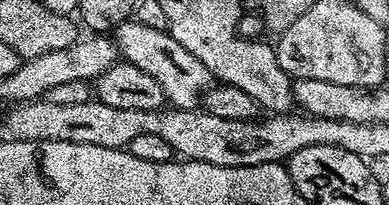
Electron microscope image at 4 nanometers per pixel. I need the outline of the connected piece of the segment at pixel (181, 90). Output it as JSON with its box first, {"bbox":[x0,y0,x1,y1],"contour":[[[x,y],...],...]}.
{"bbox":[115,18,211,110],"contour":[[[130,18],[116,28],[115,39],[120,59],[151,74],[151,78],[159,82],[166,101],[172,107],[193,110],[202,103],[203,93],[211,84],[207,66],[203,66],[203,62],[199,62],[199,58],[195,58],[191,50],[179,46],[179,42],[175,42],[169,31],[151,30],[151,26],[143,26],[136,18]]]}

